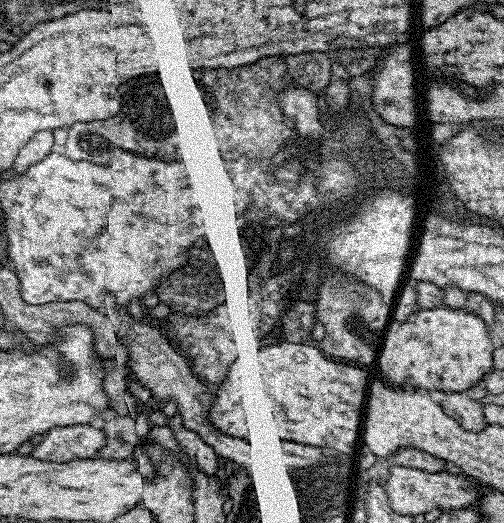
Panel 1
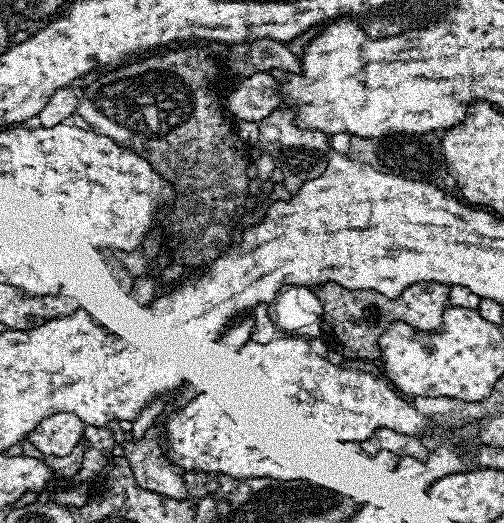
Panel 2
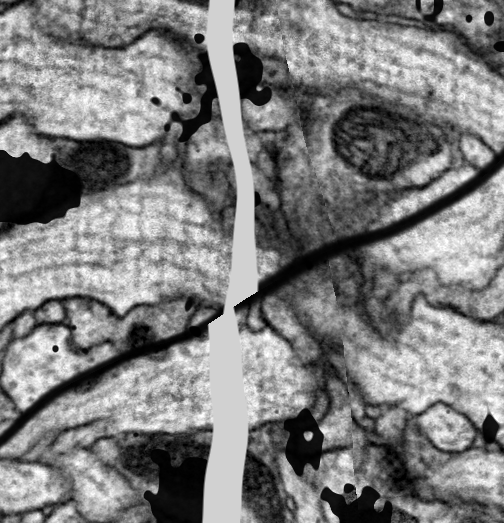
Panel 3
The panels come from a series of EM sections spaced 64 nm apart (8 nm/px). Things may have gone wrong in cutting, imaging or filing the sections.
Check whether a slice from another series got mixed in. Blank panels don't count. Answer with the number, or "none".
none

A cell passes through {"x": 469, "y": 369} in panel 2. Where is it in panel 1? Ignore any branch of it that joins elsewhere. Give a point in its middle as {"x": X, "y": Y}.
{"x": 442, "y": 351}

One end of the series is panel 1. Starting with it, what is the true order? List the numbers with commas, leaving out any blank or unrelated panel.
1, 3, 2

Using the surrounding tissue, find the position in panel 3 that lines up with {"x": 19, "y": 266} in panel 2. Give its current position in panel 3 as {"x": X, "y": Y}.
{"x": 478, "y": 246}

